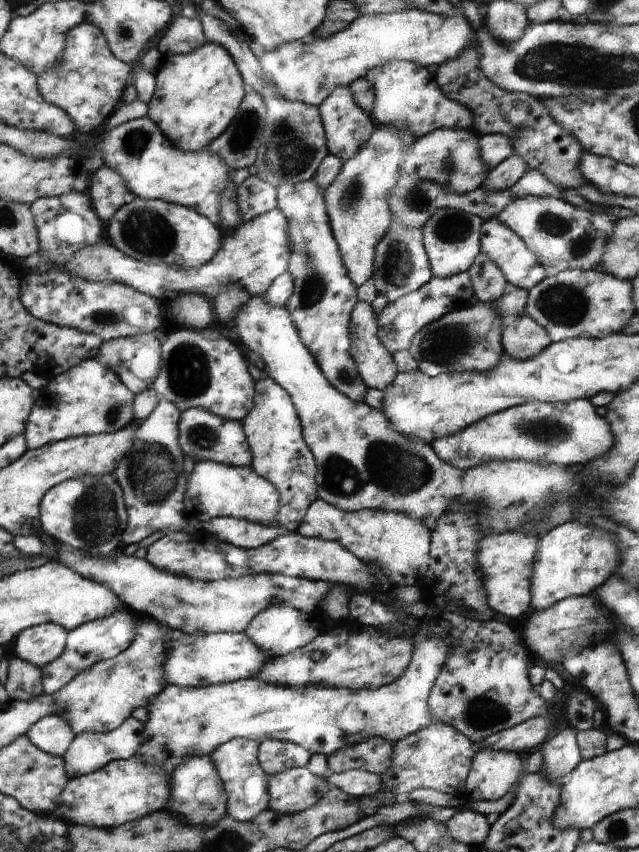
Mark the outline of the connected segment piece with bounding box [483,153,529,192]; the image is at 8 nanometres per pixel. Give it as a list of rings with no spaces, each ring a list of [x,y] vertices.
[[[513,153],[498,167],[490,170],[488,179],[484,182],[483,187],[493,192],[504,191],[519,183],[528,171],[528,164],[525,158],[520,154]]]

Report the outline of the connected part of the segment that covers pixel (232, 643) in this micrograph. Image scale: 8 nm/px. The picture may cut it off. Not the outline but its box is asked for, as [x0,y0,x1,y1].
[167,632,267,688]

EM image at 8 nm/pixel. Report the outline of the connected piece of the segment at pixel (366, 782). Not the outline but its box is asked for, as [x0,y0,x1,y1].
[326,769,381,800]

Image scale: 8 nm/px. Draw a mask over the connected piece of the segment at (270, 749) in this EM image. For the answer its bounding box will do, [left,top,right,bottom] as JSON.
[258,739,311,776]

